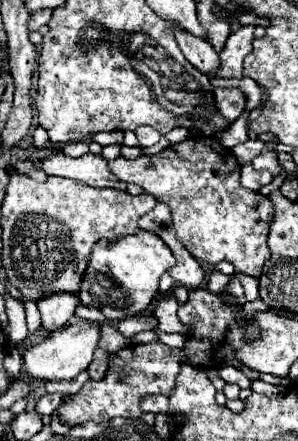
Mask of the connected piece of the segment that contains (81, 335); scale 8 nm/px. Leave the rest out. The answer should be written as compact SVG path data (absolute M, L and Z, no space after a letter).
M80 321L78 325L68 325L64 329L58 329L56 333L50 333L42 343L32 345L24 357L22 357L22 377L26 383L36 383L36 381L64 381L64 379L74 379L78 373L86 371L94 349L100 339L100 325L90 323L90 321Z

